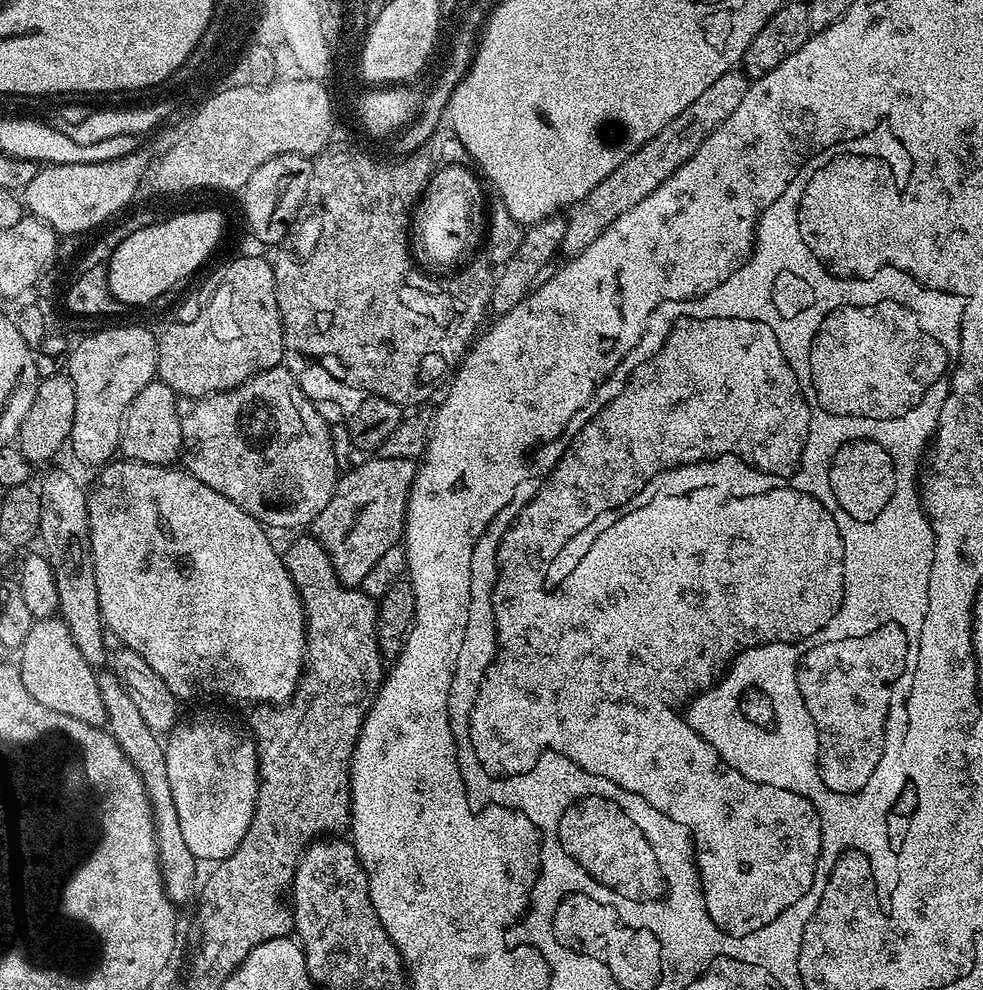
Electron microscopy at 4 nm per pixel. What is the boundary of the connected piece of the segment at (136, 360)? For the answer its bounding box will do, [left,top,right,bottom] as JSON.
[66,324,157,466]

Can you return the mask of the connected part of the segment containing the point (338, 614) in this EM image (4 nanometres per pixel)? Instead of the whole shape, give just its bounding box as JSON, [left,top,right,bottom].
[196,534,408,939]

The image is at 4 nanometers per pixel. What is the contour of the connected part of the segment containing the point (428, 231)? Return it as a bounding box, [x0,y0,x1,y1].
[410,166,486,274]

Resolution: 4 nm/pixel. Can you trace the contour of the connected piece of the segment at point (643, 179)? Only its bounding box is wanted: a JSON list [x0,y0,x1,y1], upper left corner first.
[563,70,749,258]

